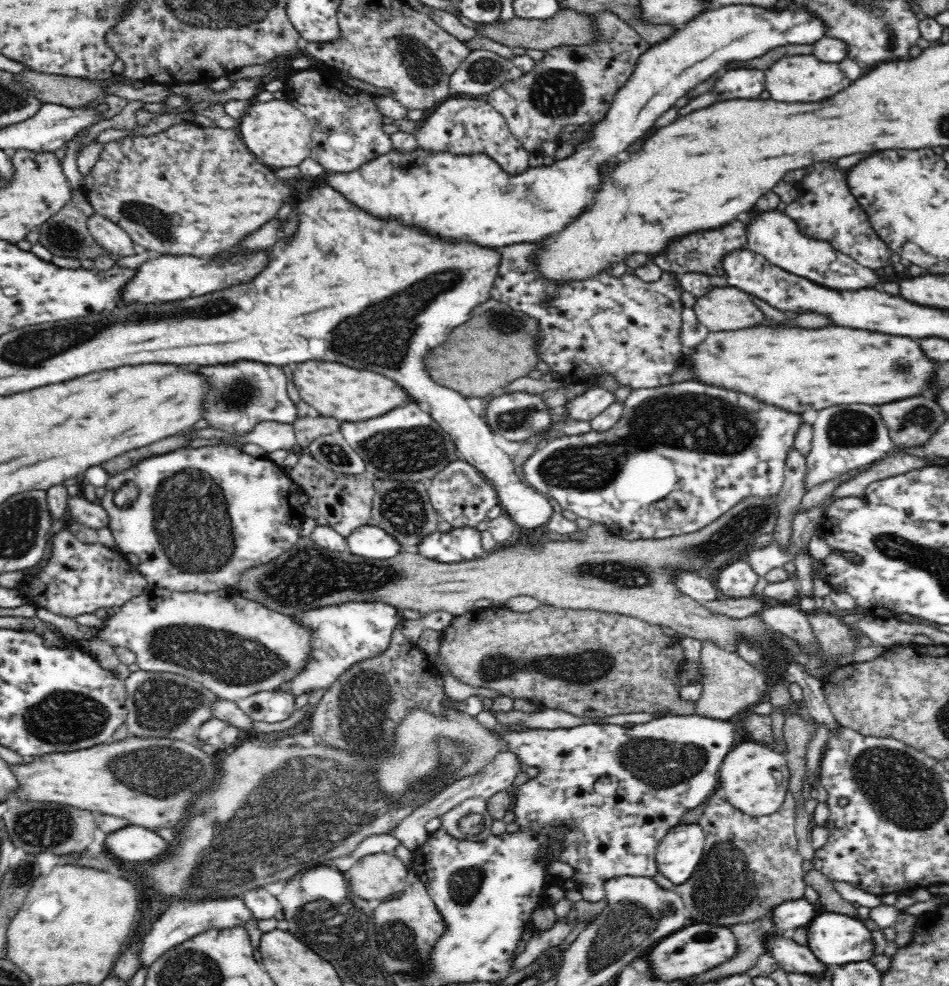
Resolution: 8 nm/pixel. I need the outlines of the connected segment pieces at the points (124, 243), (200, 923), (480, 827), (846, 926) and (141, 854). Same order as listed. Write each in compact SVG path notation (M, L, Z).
M95 212L88 218L87 227L96 242L99 242L100 246L109 250L111 254L116 254L116 258L134 254L135 242L130 235L105 216Z
M241 898L214 901L176 900L168 904L160 917L152 924L150 930L142 938L142 944L138 950L138 960L136 961L140 963L140 968L148 968L150 964L156 962L156 959L168 949L174 948L177 944L209 928L223 929L238 925L243 926L249 920L252 920L252 913L244 905L244 901Z
M480 798L464 800L446 812L441 818L441 827L445 834L458 840L482 842L491 836L492 816L488 813L486 801Z
M820 911L806 926L807 946L826 966L845 965L849 962L869 961L874 955L872 933L862 920L844 914Z
M129 825L121 830L108 833L104 848L124 864L134 864L166 854L169 842L149 829Z

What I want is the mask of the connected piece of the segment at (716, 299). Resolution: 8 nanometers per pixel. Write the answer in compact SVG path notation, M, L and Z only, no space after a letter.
M734 287L714 288L698 298L693 310L709 330L742 330L764 322L762 310L752 302L752 296Z

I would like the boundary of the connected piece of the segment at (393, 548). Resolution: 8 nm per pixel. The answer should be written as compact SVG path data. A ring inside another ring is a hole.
M370 524L359 526L347 539L349 552L364 558L386 560L402 550L392 535Z

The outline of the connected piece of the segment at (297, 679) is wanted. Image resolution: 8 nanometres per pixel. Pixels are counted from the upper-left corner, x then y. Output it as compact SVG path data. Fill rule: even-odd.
M343 602L309 610L292 617L310 633L310 656L306 666L276 690L286 691L294 698L302 694L327 691L349 668L356 663L378 657L389 647L393 630L404 621L401 611L384 602Z

